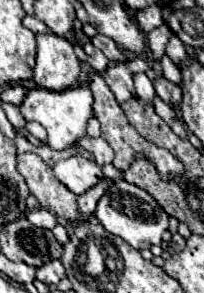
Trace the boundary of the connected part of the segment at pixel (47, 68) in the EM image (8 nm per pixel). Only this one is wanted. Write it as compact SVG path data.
M45 32L37 34L37 64L33 72L37 86L61 92L77 82L81 64L67 38Z

